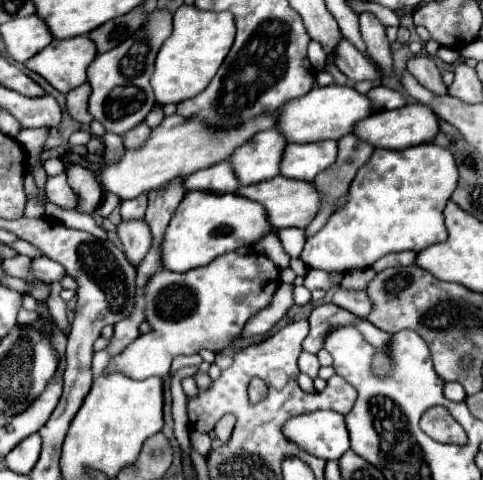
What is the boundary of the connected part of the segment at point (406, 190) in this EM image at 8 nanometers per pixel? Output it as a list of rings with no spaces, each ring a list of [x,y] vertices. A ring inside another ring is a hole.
[[[418,144],[406,150],[382,150],[376,148],[370,162],[358,168],[358,174],[350,186],[348,202],[332,214],[328,224],[312,238],[306,240],[306,246],[300,254],[302,262],[308,268],[318,268],[324,272],[350,272],[356,268],[368,268],[378,258],[390,252],[414,250],[420,252],[432,244],[444,242],[448,238],[442,210],[450,200],[458,182],[458,170],[450,150],[436,144]]]

